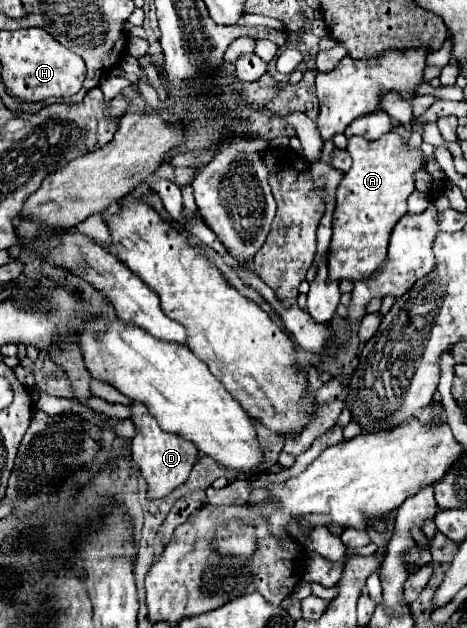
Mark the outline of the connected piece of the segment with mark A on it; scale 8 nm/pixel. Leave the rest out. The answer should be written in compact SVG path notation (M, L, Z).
M398 132L384 134L378 140L350 136L346 150L352 156L352 168L344 174L336 194L334 232L328 252L330 280L362 280L384 264L388 238L402 214L406 214L406 200L414 192L414 172L424 168L422 150L410 148Z

